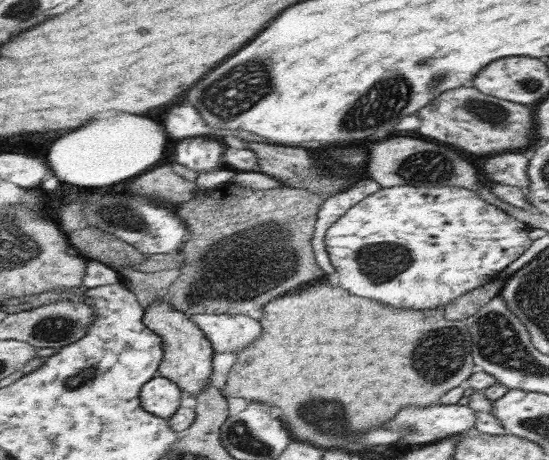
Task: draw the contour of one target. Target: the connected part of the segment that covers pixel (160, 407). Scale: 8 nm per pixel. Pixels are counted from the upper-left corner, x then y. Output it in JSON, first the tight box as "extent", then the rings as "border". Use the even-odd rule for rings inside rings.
{"extent":[141,375,182,420],"border":[[[157,375],[142,390],[141,404],[148,413],[170,420],[181,408],[182,389],[170,378]]]}

